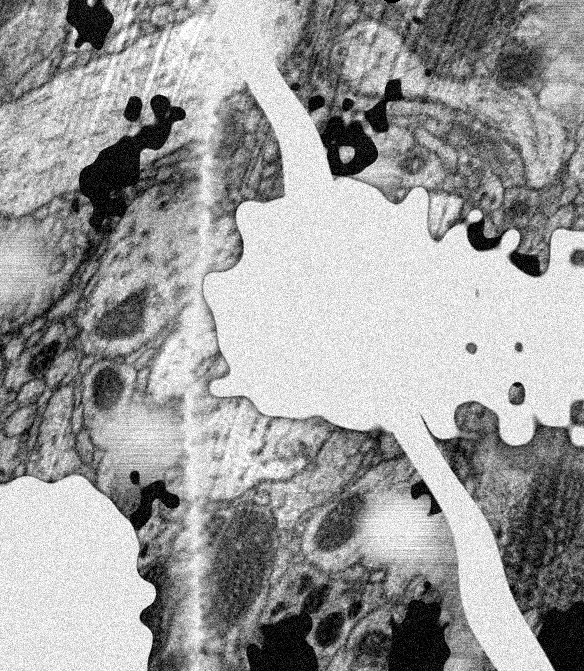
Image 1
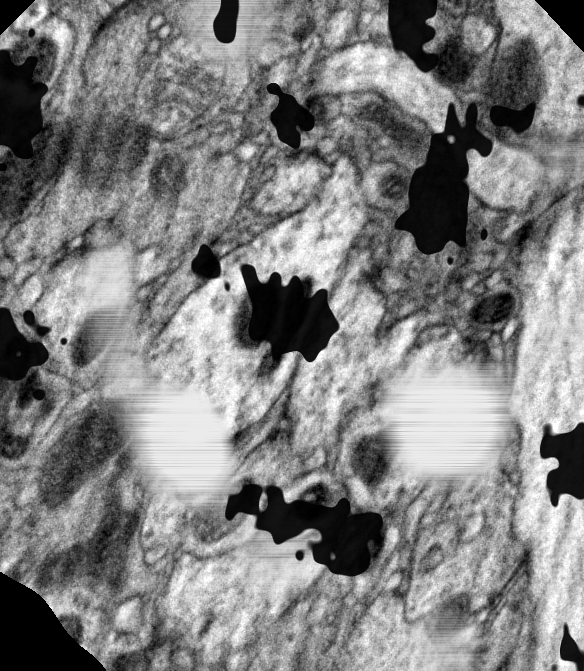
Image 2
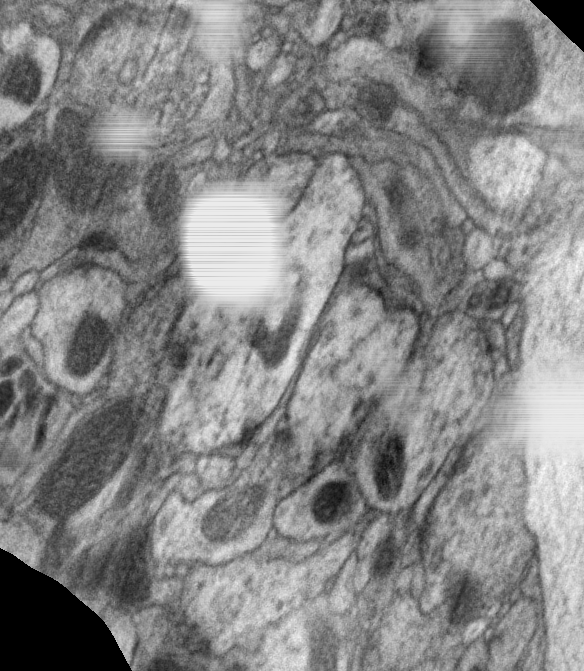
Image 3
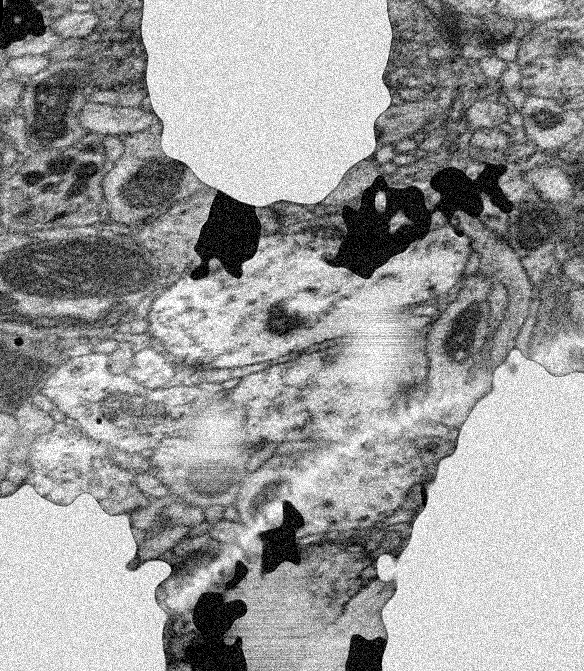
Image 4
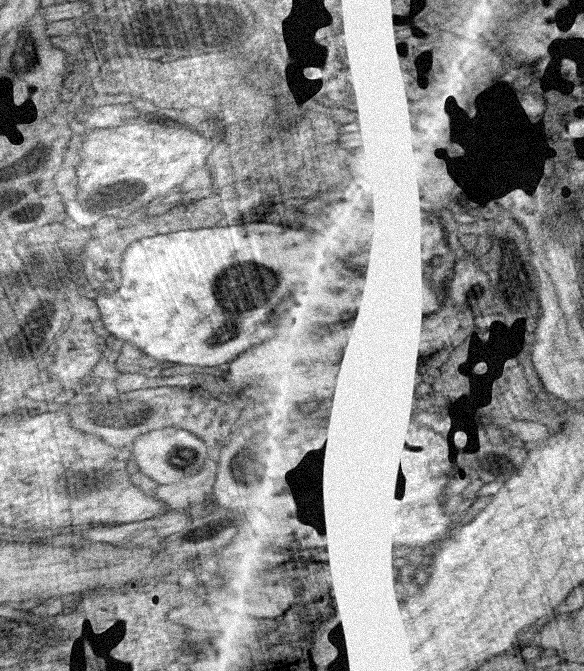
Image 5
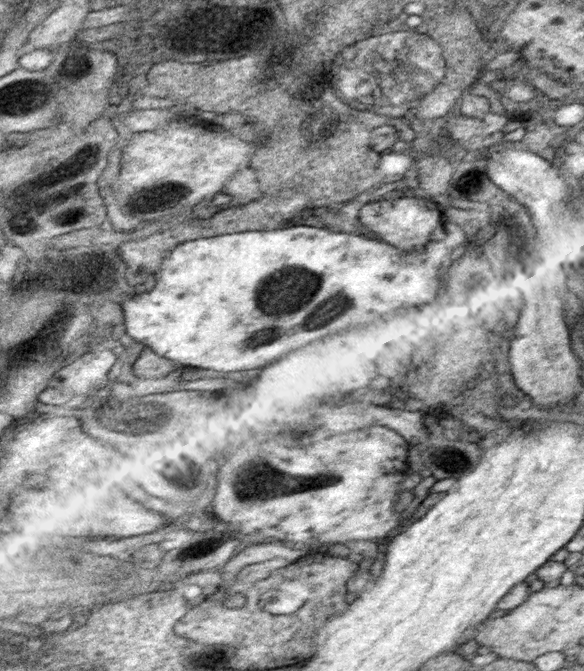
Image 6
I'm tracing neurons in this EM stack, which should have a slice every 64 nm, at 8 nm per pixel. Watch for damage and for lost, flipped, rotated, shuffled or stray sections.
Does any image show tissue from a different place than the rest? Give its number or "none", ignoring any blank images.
none

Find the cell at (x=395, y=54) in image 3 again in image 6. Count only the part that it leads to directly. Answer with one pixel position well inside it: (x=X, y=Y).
(x=543, y=364)

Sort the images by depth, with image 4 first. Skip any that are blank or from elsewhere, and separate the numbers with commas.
4, 3, 1, 2, 6, 5

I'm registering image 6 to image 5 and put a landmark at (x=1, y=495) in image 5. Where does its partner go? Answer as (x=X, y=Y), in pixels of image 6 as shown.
(x=14, y=500)

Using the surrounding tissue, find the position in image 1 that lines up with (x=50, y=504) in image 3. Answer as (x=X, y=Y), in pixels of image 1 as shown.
(x=216, y=624)

